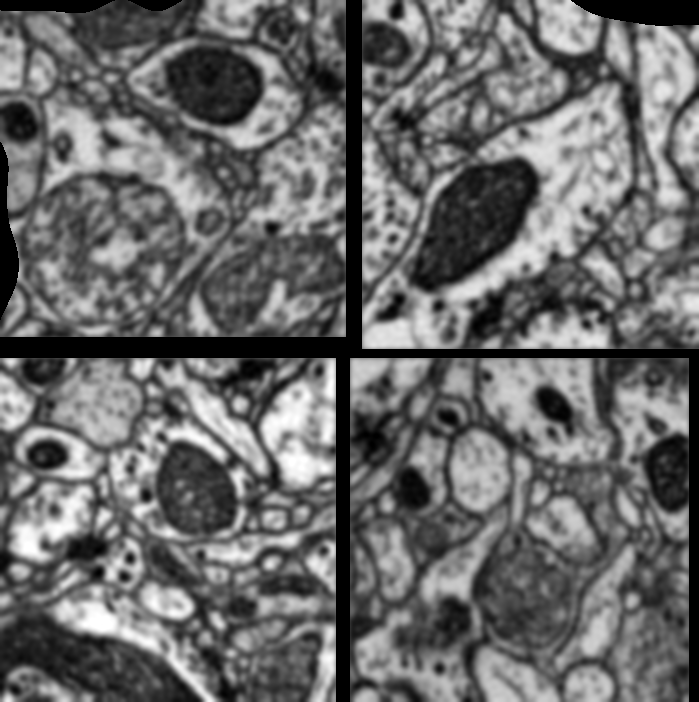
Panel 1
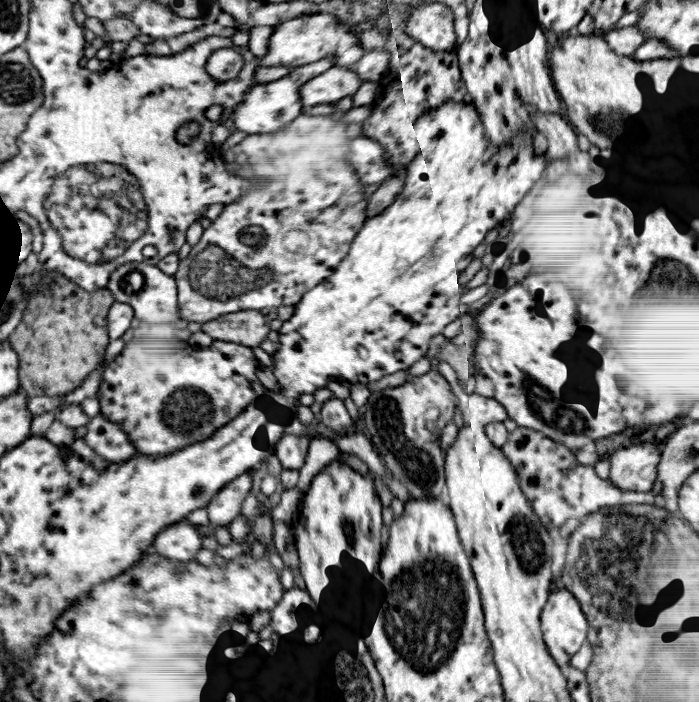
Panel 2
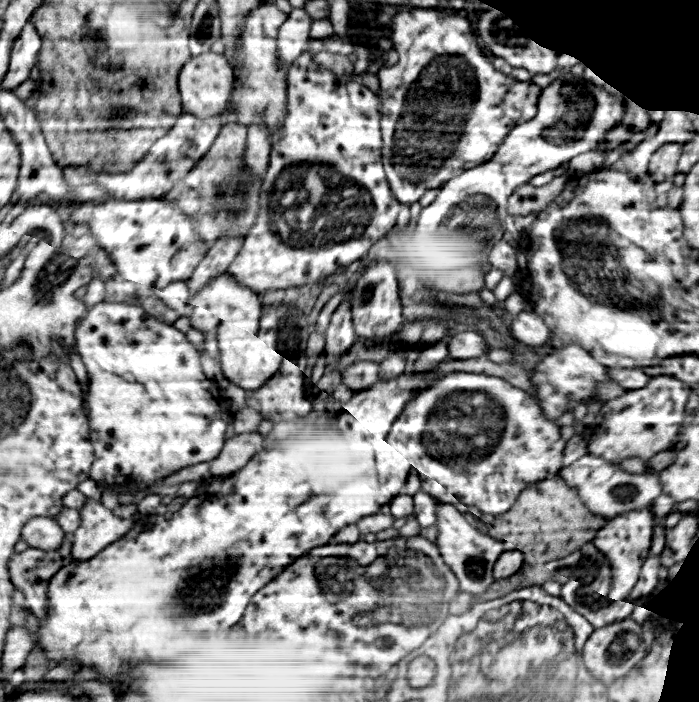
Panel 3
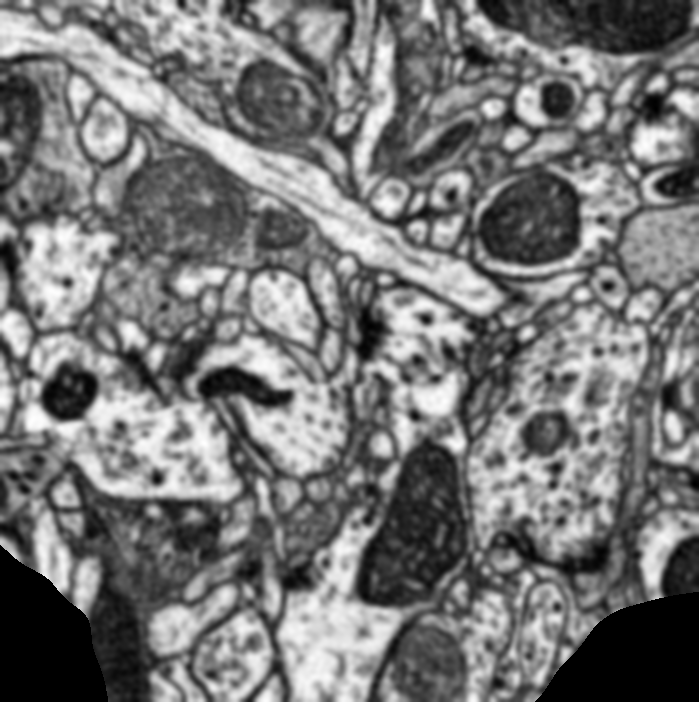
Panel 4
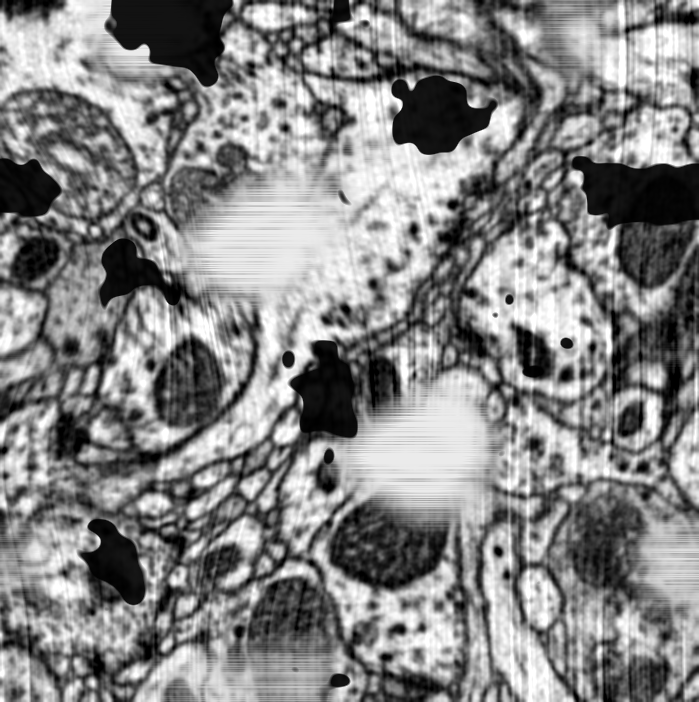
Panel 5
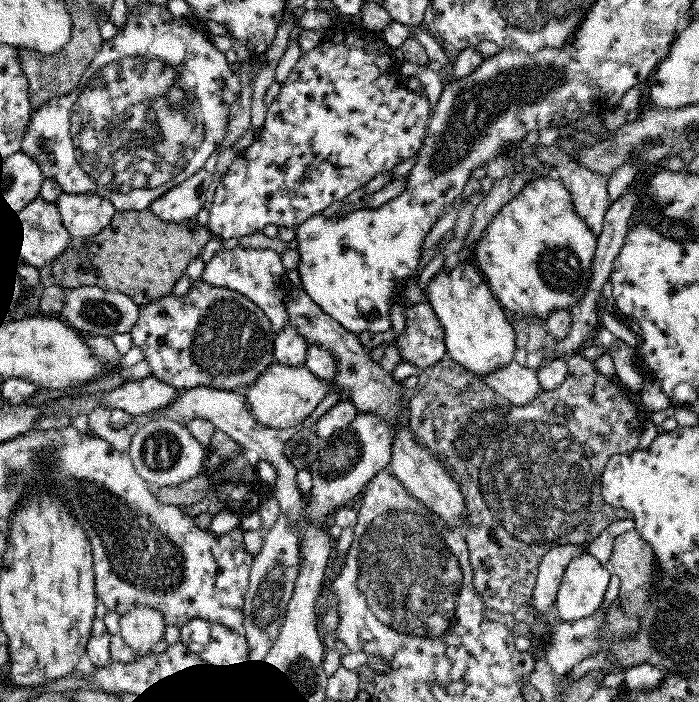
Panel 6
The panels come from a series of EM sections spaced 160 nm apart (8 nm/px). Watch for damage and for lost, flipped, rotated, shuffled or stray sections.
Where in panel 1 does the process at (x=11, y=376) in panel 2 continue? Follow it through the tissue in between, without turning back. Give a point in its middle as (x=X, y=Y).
(x=8, y=404)

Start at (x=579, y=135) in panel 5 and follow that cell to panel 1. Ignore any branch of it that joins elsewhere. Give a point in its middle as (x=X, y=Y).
(x=668, y=233)

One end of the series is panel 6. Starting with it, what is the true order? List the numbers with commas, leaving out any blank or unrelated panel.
6, 4, 1, 3, 5, 2

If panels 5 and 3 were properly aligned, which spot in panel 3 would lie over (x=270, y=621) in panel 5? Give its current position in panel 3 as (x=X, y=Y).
(x=437, y=155)

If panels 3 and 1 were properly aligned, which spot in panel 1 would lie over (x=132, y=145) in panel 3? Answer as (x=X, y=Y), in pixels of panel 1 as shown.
(x=637, y=614)

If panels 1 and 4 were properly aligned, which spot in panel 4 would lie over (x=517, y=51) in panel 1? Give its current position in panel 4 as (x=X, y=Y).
(x=457, y=699)

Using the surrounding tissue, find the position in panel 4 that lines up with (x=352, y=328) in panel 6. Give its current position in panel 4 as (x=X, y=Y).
(x=403, y=285)

